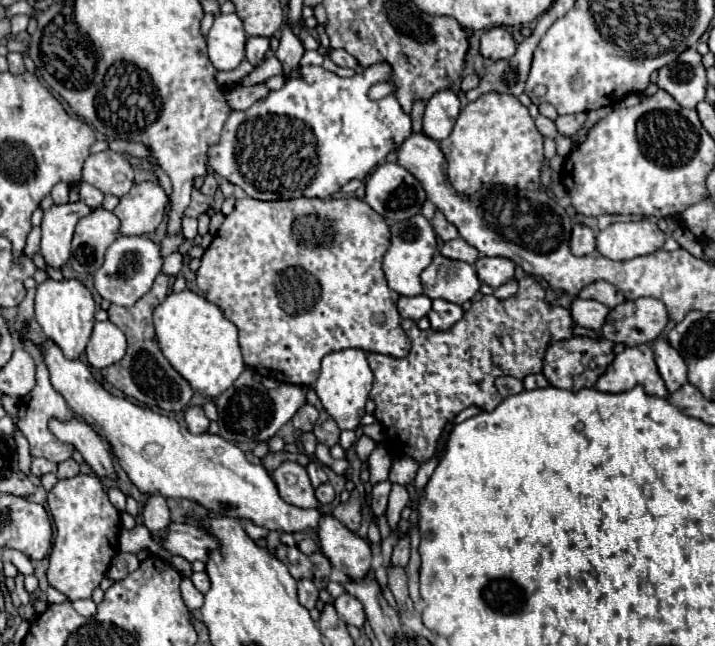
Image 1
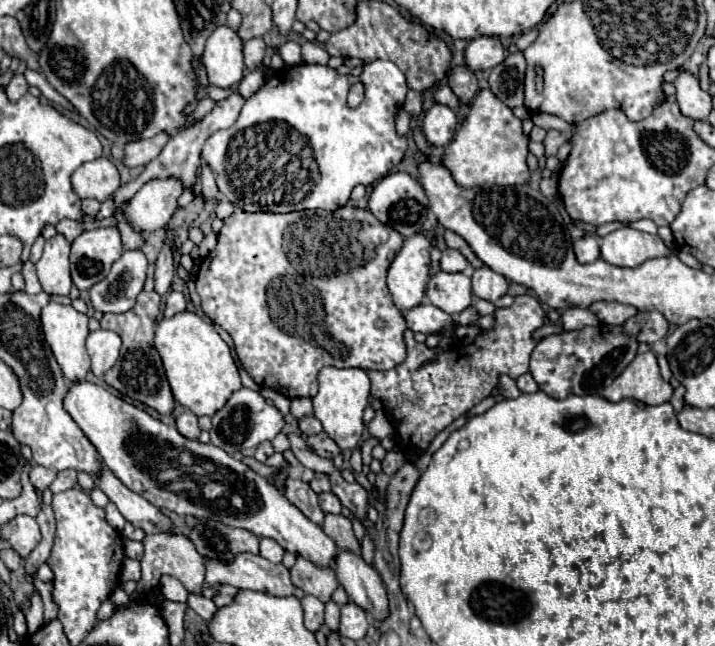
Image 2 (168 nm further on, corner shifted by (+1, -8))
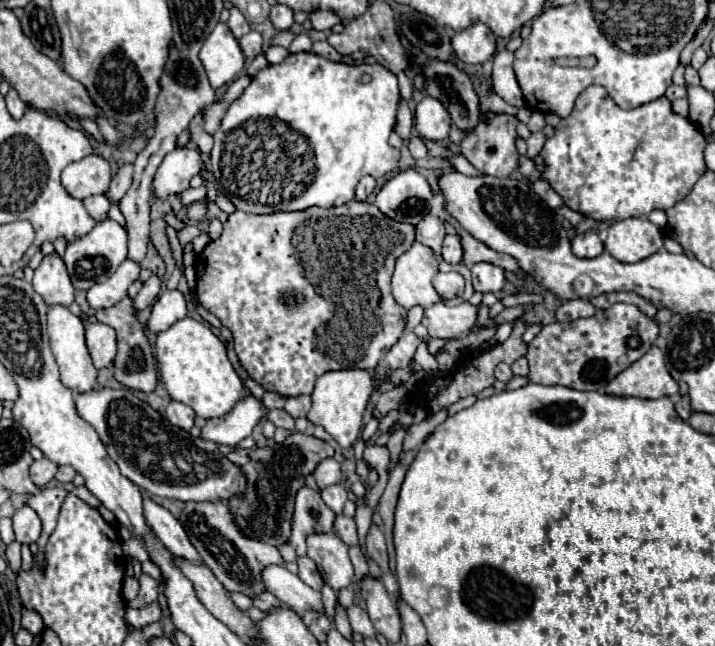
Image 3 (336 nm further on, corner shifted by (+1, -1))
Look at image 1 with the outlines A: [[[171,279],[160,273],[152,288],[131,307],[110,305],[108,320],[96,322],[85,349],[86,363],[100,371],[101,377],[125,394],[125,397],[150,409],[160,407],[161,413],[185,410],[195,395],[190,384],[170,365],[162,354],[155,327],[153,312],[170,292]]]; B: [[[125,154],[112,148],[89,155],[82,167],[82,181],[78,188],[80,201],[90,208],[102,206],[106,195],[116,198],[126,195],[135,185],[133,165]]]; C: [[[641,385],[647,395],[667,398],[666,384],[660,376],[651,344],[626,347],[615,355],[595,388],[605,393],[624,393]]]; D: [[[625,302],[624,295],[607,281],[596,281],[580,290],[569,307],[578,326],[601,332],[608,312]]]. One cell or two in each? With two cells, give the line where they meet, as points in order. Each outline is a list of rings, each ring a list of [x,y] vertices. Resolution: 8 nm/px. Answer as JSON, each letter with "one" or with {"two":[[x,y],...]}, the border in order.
{"A":{"two":[[108,320],[113,322],[123,333],[126,340],[125,354],[120,360],[99,370]]},"B":{"two":[[82,180],[88,181],[105,195]]},"C":"one","D":{"two":[[576,296],[598,300],[611,309]]}}

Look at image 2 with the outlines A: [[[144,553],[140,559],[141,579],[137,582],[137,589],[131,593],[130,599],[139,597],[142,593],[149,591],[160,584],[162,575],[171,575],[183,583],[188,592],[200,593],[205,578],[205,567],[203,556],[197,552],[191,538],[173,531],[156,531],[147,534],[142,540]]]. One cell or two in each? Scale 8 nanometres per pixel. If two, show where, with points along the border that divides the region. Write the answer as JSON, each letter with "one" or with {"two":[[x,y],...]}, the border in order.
{"A":"one"}

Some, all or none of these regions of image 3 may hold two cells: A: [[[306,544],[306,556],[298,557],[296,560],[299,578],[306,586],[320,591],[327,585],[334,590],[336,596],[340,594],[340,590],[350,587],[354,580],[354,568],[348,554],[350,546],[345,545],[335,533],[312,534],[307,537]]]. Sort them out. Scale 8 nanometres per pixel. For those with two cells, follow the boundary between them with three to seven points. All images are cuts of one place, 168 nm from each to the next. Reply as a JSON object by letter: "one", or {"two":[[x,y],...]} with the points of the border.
{"A":{"two":[[306,556],[314,562],[324,584]]}}

